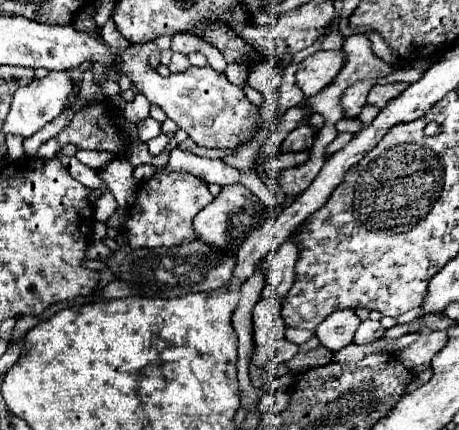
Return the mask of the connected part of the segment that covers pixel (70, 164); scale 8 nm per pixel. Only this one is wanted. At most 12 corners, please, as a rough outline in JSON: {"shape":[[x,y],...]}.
{"shape":[[75,156],[57,160],[87,188],[105,188],[95,170],[83,166]]}

